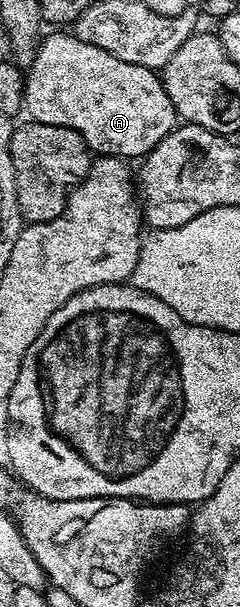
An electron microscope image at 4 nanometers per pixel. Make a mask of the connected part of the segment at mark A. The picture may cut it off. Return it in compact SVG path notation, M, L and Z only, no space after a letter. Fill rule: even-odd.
M56 30L53 36L45 35L41 39L37 50L36 57L31 67L26 70L24 77L24 108L29 112L31 119L37 124L49 124L50 126L66 126L70 130L74 130L78 134L82 134L84 141L88 143L89 149L93 153L102 156L119 156L121 158L143 158L150 150L154 150L154 146L158 146L158 142L162 142L162 138L166 138L166 134L170 134L173 128L177 127L178 117L174 106L170 102L170 94L166 94L164 89L164 81L151 68L143 68L142 66L134 66L130 62L122 62L122 58L114 58L114 54L110 54L106 50L102 50L98 46L94 46L90 42L82 42L75 34L66 33L64 30Z

